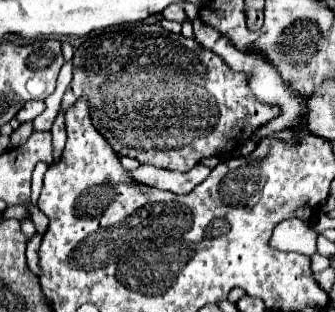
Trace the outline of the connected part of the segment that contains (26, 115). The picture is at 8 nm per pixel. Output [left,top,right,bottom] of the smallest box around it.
[16,102,44,122]

